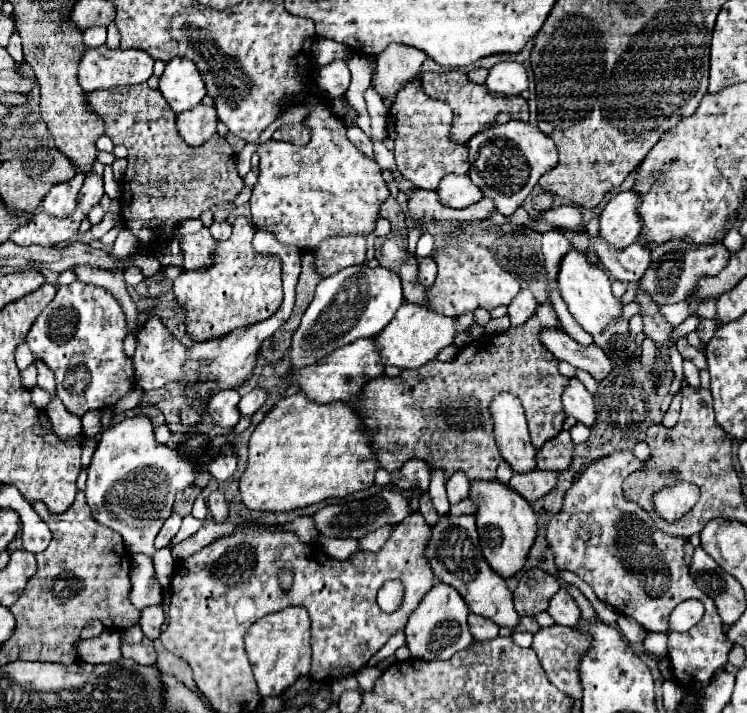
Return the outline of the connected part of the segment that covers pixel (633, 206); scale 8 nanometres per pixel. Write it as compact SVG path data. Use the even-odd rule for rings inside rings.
M628 189L616 193L600 213L600 233L616 249L622 249L638 239L642 231L642 219L638 213L640 203L642 195Z

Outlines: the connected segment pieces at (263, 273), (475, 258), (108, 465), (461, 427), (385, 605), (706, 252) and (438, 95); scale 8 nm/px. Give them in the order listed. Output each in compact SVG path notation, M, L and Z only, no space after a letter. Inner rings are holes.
M244 217L234 221L230 239L216 243L216 263L204 271L184 271L174 281L174 295L186 305L186 333L196 341L222 337L238 327L268 319L282 303L278 259L254 259L254 229Z
M452 239L450 243L444 243L438 247L436 253L436 263L438 263L438 277L426 297L430 299L430 309L448 317L458 317L466 311L474 311L476 307L492 309L498 305L508 305L520 291L520 285L514 275L504 271L500 265L496 265L492 253L476 245L472 241L462 241L462 239ZM480 263L492 263L486 267L486 271L480 273Z
M138 415L106 427L100 435L98 447L88 467L86 479L86 503L92 509L98 523L114 529L122 535L126 549L132 555L144 553L152 557L156 579L162 585L166 596L163 609L168 612L170 585L174 575L175 560L170 547L156 549L154 537L158 535L164 521L172 515L172 505L178 493L182 493L198 475L198 465L182 459L178 451L162 445L154 437L154 425L148 417Z
M550 303L540 305L520 327L472 341L470 347L466 345L458 351L454 361L442 363L434 359L420 369L404 369L398 377L380 375L366 381L358 397L348 401L348 405L360 417L378 463L386 471L394 471L400 469L404 461L418 457L428 461L432 469L444 467L446 477L454 471L464 471L468 481L494 479L502 455L494 443L488 407L492 397L502 391L520 397L536 449L542 447L546 439L558 435L566 419L560 405L566 377L558 373L558 361L538 339L538 327L548 325L562 327Z
M388 581L384 583L384 587L378 591L378 605L382 609L388 609L388 611L396 611L396 607L400 605L402 601L402 585L398 581Z
M684 237L684 239L670 239L660 245L650 243L648 249L652 255L652 263L642 277L642 287L646 287L646 291L652 295L652 299L658 305L684 301L686 295L690 295L690 291L696 287L698 275L716 275L726 265L726 259L730 257L724 239L720 241L712 239L710 243L698 245L692 239Z
M444 71L444 73L454 73L456 79L442 81L442 73L424 73L422 87L424 87L426 95L430 95L432 99L448 101L448 105L452 107L452 111L454 111L454 139L458 139L458 143L468 143L468 139L474 133L484 131L486 127L492 127L498 123L506 123L510 119L528 121L528 103L522 95L514 95L514 97L498 95L498 93L488 91L486 85L472 85L470 81L466 81L462 87L456 71Z

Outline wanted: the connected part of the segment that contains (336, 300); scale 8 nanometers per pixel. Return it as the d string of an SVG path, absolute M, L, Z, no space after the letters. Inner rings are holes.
M346 267L340 273L326 277L318 285L316 295L308 305L300 327L294 333L290 347L292 367L306 367L360 337L378 335L378 331L382 331L382 327L392 321L392 315L400 309L402 299L400 275L384 267Z

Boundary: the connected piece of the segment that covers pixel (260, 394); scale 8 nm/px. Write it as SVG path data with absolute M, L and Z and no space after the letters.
M252 391L252 393L248 393L246 397L240 399L240 415L246 417L246 415L256 413L264 405L264 399L266 399L264 391Z

